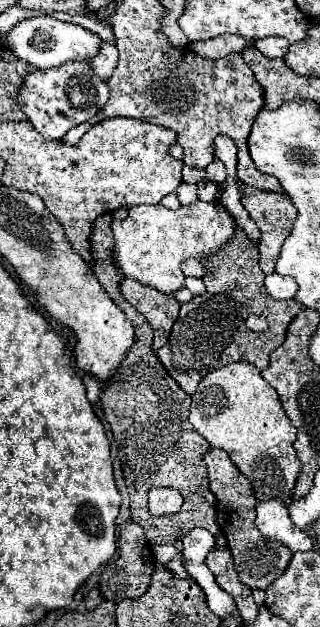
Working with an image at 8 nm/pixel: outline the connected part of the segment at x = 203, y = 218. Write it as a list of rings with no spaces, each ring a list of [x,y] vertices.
[[[196,200],[180,210],[168,210],[162,204],[156,206],[134,206],[128,210],[128,218],[112,222],[114,230],[114,262],[134,280],[146,286],[156,286],[164,294],[174,294],[184,288],[184,274],[180,264],[188,258],[204,258],[220,252],[232,238],[236,224],[232,216],[218,202]]]

